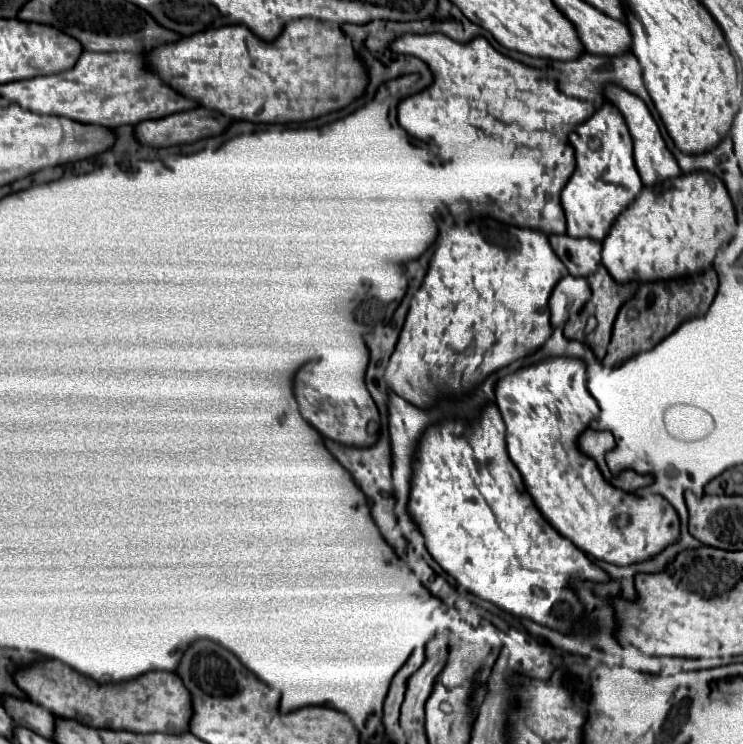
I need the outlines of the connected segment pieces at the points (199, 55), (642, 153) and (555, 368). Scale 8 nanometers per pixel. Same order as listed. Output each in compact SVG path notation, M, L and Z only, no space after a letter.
M298 19L298 21L290 21L290 25L286 25L286 29L282 31L282 35L278 39L270 41L270 43L262 41L260 37L256 37L250 29L246 29L242 25L230 25L230 27L220 27L216 31L196 33L192 37L186 37L186 39L178 41L178 45L162 45L162 49L150 51L148 67L156 75L160 75L166 83L170 83L174 89L178 89L182 95L196 99L206 109L214 109L214 111L224 113L226 117L234 117L234 119L242 119L242 121L252 121L252 123L298 123L298 121L310 121L310 119L322 117L326 113L344 109L346 105L350 105L352 101L356 101L358 97L362 97L364 91L366 91L366 87L368 87L368 71L366 71L366 65L362 63L362 59L352 49L350 37L336 23L326 23L326 21L320 21L320 19Z
M608 87L606 89L606 95L618 107L618 111L624 115L624 119L626 119L626 123L630 127L630 133L634 137L634 161L636 161L636 169L638 169L638 173L642 177L644 187L652 187L656 183L662 183L664 179L674 179L674 177L682 175L676 159L666 149L664 139L662 139L662 135L658 131L656 121L650 115L648 107L638 97L632 97L632 93L626 93L626 91L616 89L616 87Z
M542 361L542 365L524 367L504 377L496 387L496 405L508 429L508 455L522 473L526 489L550 525L576 547L600 561L630 565L650 559L678 539L678 513L674 513L674 507L670 507L662 495L634 495L616 489L606 481L596 461L586 453L580 453L576 441L600 411L598 403L586 389L586 367L582 361Z

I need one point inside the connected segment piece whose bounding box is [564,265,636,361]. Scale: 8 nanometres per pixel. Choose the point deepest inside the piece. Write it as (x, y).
(593, 326)

